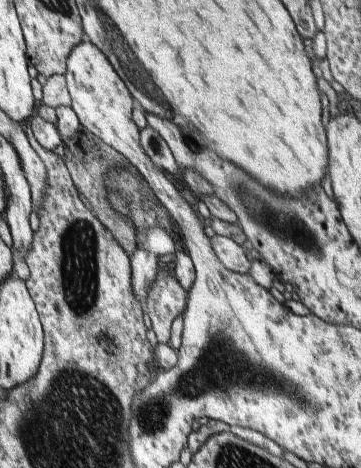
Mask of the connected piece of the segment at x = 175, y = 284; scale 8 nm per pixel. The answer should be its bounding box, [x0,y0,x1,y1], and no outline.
[145,270,188,344]

